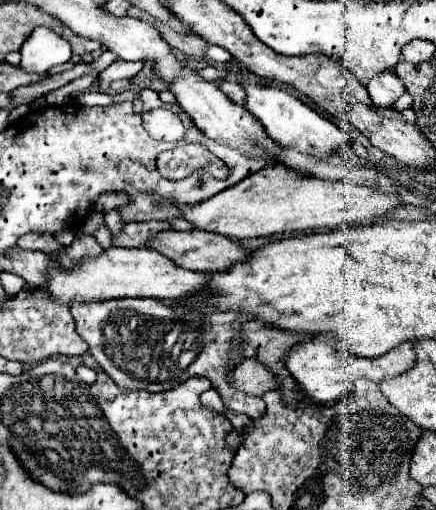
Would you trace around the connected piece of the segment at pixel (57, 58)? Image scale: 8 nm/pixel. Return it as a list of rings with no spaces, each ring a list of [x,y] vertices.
[[[46,26],[34,28],[20,48],[20,68],[26,72],[48,72],[52,66],[68,62],[72,56],[70,44]]]

